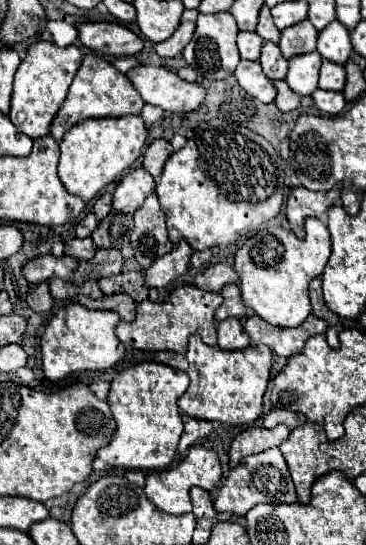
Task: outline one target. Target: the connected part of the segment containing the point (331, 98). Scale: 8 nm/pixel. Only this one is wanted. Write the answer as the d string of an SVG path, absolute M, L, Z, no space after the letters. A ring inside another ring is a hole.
M317 89L311 99L315 101L315 107L327 115L339 115L345 107L345 97L343 93L331 93L325 89Z

